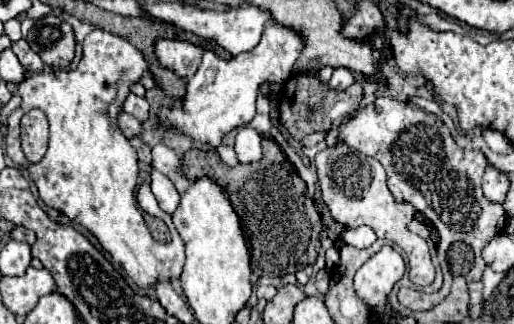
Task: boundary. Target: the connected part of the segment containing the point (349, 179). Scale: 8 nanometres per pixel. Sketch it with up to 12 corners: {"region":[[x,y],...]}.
{"region":[[338,142],[316,154],[321,195],[346,228],[402,246],[410,280],[434,282],[416,210],[384,166]]}

